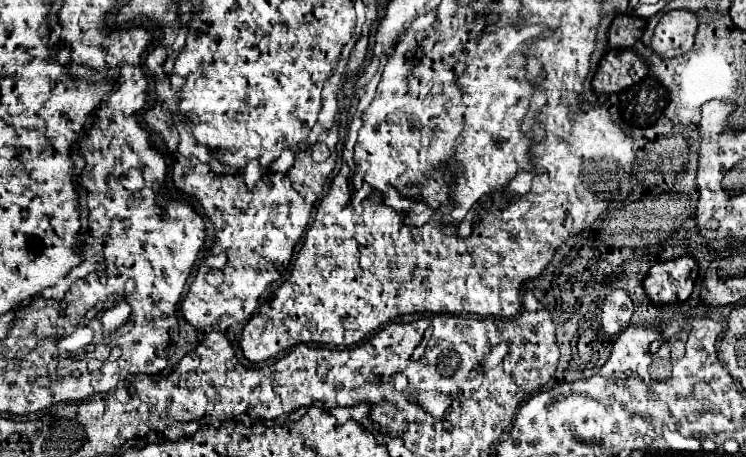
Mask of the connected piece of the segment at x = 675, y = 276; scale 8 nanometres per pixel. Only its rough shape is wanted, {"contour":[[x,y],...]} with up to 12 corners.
{"contour":[[690,256],[654,264],[644,292],[656,304],[692,294],[698,264]]}

